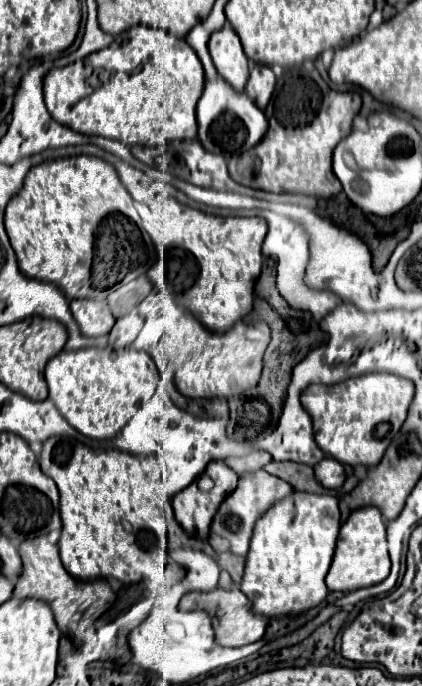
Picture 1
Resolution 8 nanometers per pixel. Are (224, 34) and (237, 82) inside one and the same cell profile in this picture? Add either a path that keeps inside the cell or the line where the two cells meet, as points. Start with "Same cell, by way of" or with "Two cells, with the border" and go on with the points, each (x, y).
Same cell, by way of (223, 55)

